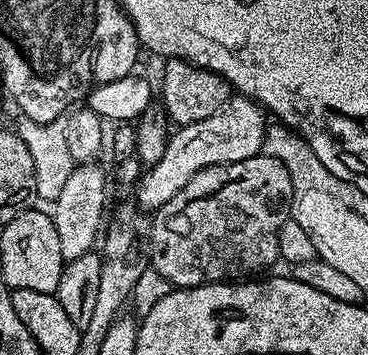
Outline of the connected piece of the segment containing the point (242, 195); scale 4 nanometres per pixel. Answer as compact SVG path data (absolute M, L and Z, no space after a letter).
M257 155L252 158L244 158L244 162L232 162L231 164L217 164L211 168L205 168L197 172L190 181L182 187L164 206L153 209L154 221L150 224L150 256L148 252L148 264L155 268L164 279L174 288L195 288L201 284L216 284L219 282L238 282L243 278L262 274L265 268L270 268L274 263L279 263L278 231L280 226L290 216L290 199L292 198L292 178L284 166L271 156Z

